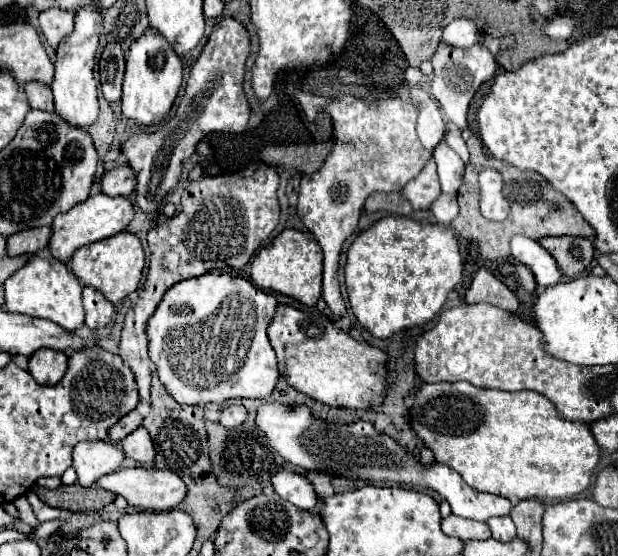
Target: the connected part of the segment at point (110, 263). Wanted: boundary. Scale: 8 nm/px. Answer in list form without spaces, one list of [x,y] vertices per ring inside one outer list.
[[[120,232],[114,238],[104,238],[94,244],[82,246],[72,256],[72,270],[82,280],[84,286],[100,290],[112,304],[124,300],[130,292],[138,290],[144,268],[144,250],[140,240],[130,232]]]

